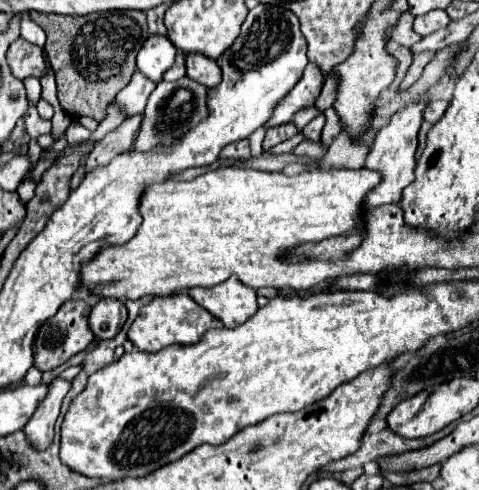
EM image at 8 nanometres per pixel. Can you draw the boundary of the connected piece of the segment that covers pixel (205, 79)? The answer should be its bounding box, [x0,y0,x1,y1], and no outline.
[186,54,222,88]

